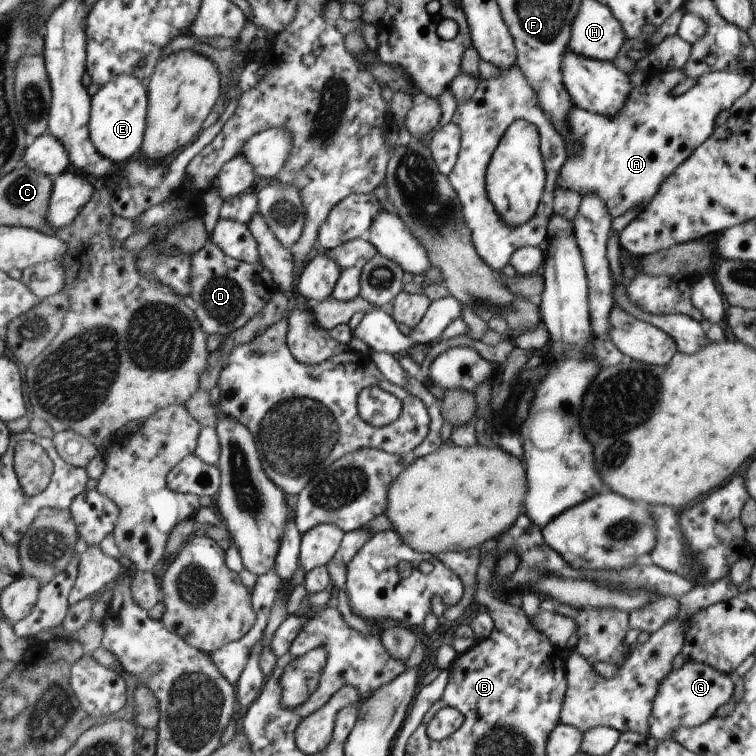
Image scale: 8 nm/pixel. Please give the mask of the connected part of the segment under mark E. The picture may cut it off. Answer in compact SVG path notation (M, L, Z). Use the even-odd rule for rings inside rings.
M121 74L100 87L92 96L90 134L93 144L103 156L117 164L136 158L145 140L148 123L149 88L133 74Z

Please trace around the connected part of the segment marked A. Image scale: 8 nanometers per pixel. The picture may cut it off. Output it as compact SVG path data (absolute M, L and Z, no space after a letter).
M676 34L667 36L663 42L653 45L653 50L637 60L630 74L631 92L625 106L613 116L607 118L597 113L586 113L575 106L570 115L567 132L571 132L573 140L579 146L581 156L564 158L563 166L559 169L555 185L561 190L571 190L580 196L595 194L604 202L610 218L623 215L629 210L643 211L649 200L653 199L668 177L675 173L682 163L691 157L697 146L703 144L713 132L713 120L721 110L728 110L733 102L744 94L752 82L752 74L734 74L725 70L715 70L697 78L696 83L681 96L671 96L671 88L683 80L681 68L689 58L689 46Z

